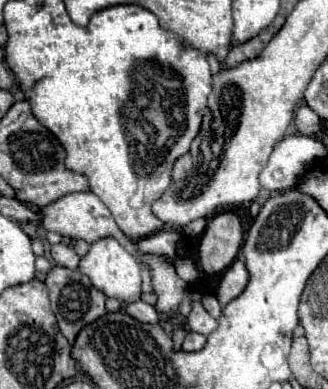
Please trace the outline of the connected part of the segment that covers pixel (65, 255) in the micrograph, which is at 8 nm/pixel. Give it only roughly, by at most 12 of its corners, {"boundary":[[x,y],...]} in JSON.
{"boundary":[[67,244],[51,246],[59,266],[77,268],[77,252]]}

